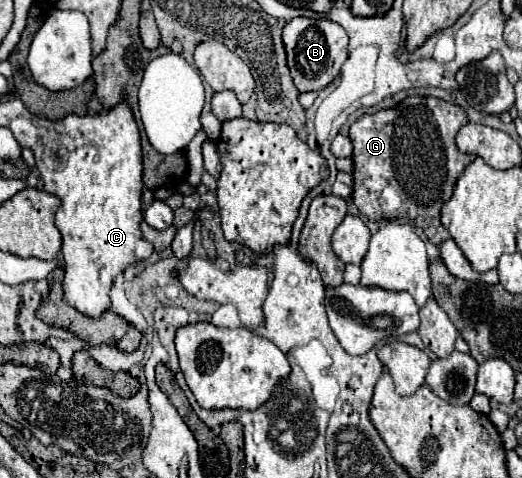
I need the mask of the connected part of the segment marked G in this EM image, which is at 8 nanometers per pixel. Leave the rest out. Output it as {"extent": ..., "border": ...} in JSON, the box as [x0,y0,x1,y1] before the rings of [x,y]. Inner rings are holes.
{"extent":[349,97,475,245],"border":[[[407,97],[405,101],[401,101],[397,107],[387,109],[387,111],[377,111],[373,115],[363,115],[359,117],[351,129],[349,129],[349,139],[353,145],[352,159],[354,162],[353,170],[353,203],[357,205],[357,209],[371,221],[381,221],[381,219],[395,219],[395,217],[407,217],[411,219],[417,227],[421,227],[425,231],[425,235],[429,237],[431,243],[441,245],[443,241],[447,241],[451,235],[447,233],[447,229],[441,225],[439,217],[441,217],[441,207],[451,199],[453,195],[453,187],[459,179],[459,175],[465,171],[465,167],[475,159],[471,153],[461,153],[455,145],[455,135],[457,131],[467,123],[467,115],[459,105],[447,103],[443,99],[437,97]],[[419,149],[439,149],[439,161],[435,161],[433,157],[427,159],[423,157],[423,151]],[[443,153],[445,153],[445,181],[443,181]],[[385,187],[393,187],[397,191],[397,195],[401,197],[401,205],[395,211],[383,211],[381,203],[379,203],[379,195],[383,193]]]}

